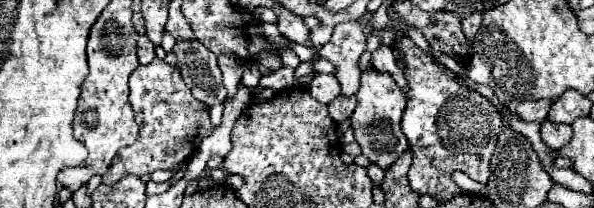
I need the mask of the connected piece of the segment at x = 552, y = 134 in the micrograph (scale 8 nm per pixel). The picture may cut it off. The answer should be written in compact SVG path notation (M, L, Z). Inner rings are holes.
M540 122L542 142L550 148L560 148L564 142L572 138L572 128L568 124L554 124L554 122Z

